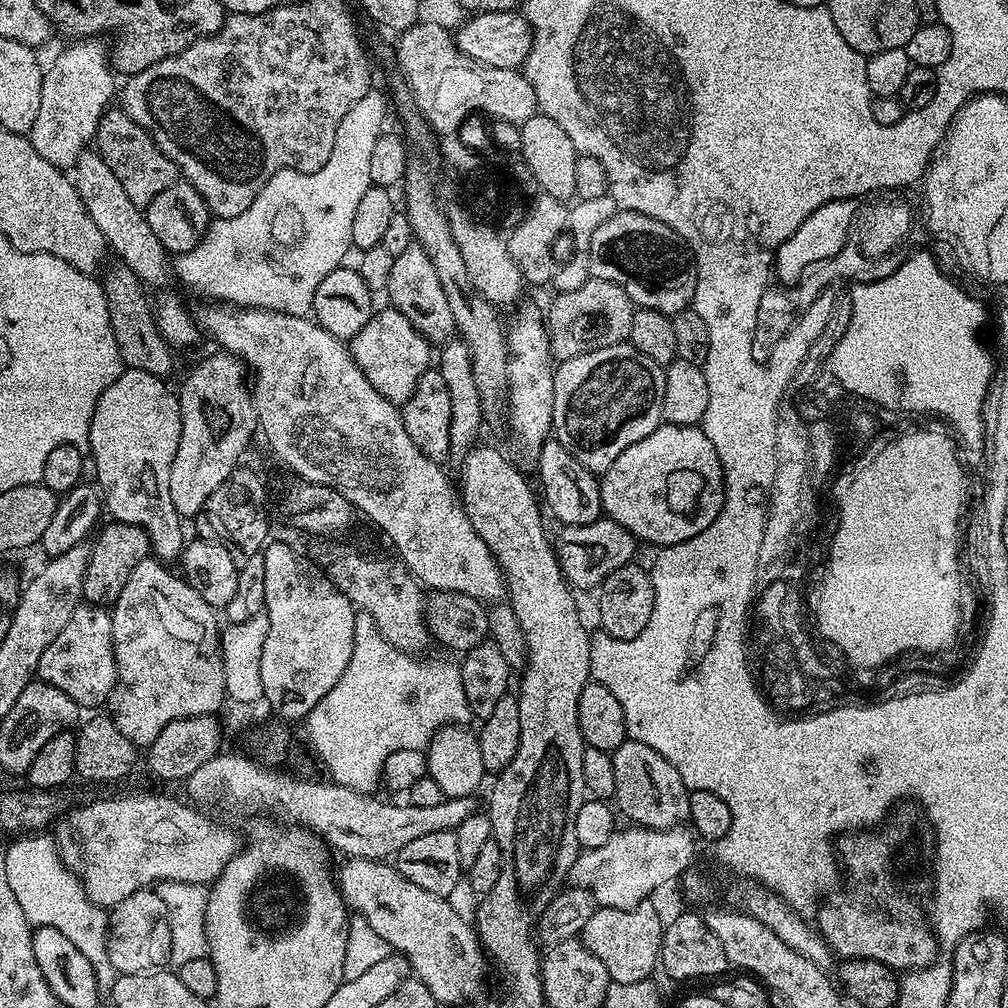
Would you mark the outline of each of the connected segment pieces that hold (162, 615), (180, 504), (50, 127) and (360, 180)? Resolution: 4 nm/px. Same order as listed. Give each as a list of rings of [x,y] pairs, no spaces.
[[[149,558],[138,562],[138,566],[134,566],[134,570],[130,574],[130,578],[126,578],[126,586],[122,586],[122,594],[118,594],[115,604],[111,605],[112,614],[112,645],[114,646],[114,658],[116,659],[116,685],[112,691],[112,699],[110,701],[110,718],[118,726],[118,730],[122,730],[122,734],[126,734],[126,738],[130,738],[130,742],[137,746],[147,746],[154,742],[154,738],[158,738],[158,734],[162,734],[162,730],[166,730],[166,726],[170,726],[170,722],[178,722],[178,718],[190,718],[191,716],[210,716],[219,713],[219,708],[226,704],[224,694],[224,668],[220,665],[218,652],[218,627],[216,628],[217,613],[206,602],[206,598],[202,598],[202,594],[198,594],[198,590],[194,590],[189,586],[188,581],[183,575],[171,572],[171,567],[165,566],[161,561],[155,558]]]
[[[216,350],[213,356],[205,358],[201,364],[196,365],[192,373],[184,380],[184,385],[178,388],[180,413],[182,414],[182,438],[178,446],[178,454],[174,454],[174,466],[170,466],[170,498],[174,502],[174,510],[182,518],[188,516],[199,517],[204,511],[206,498],[226,482],[236,471],[252,435],[257,435],[258,428],[255,423],[240,424],[240,399],[246,396],[246,368],[235,356]]]
[[[84,40],[81,44],[72,44],[52,65],[47,65],[42,82],[42,102],[38,105],[38,118],[34,118],[34,126],[30,133],[30,139],[34,150],[50,162],[50,166],[61,170],[75,169],[76,159],[86,151],[84,140],[91,141],[96,135],[100,120],[104,116],[112,95],[117,95],[117,77],[110,67],[110,54],[106,48],[96,41]]]
[[[369,90],[361,100],[354,102],[354,106],[350,106],[350,110],[346,110],[346,118],[342,118],[342,122],[338,126],[334,150],[330,150],[330,158],[326,158],[326,166],[322,166],[317,172],[295,172],[287,168],[274,174],[274,178],[270,178],[270,182],[266,182],[266,186],[262,186],[262,190],[258,190],[254,202],[250,202],[250,206],[246,210],[242,210],[242,214],[225,220],[213,219],[209,223],[204,237],[198,242],[198,246],[194,246],[194,250],[189,252],[181,252],[175,257],[176,276],[190,291],[197,292],[200,296],[209,296],[212,302],[223,302],[225,305],[237,308],[261,308],[267,312],[285,312],[291,316],[308,316],[312,312],[314,294],[318,290],[322,278],[326,278],[326,274],[330,274],[345,263],[344,255],[352,248],[350,225],[354,223],[354,213],[356,213],[358,201],[361,200],[362,194],[366,194],[368,188],[373,187],[370,178],[370,157],[374,151],[374,142],[378,142],[378,138],[385,131],[384,119],[388,116],[388,104],[376,91]]]

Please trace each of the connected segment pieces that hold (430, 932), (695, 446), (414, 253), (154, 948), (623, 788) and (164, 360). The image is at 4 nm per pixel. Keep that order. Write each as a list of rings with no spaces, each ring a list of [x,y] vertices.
[[[348,858],[338,872],[338,887],[344,903],[355,915],[360,916],[388,943],[393,953],[407,958],[415,979],[421,980],[434,994],[437,1005],[460,1004],[463,1000],[472,1000],[484,988],[484,960],[486,953],[480,947],[479,937],[476,935],[473,925],[468,924],[452,909],[452,900],[430,894],[430,890],[422,890],[422,886],[414,886],[410,878],[406,878],[395,866],[388,862],[378,860],[358,860]]]
[[[661,423],[654,434],[646,434],[646,438],[642,438],[642,442],[634,442],[630,450],[622,450],[614,466],[610,466],[600,480],[603,515],[618,522],[618,526],[625,528],[631,536],[643,543],[645,540],[648,544],[667,546],[686,542],[702,534],[702,530],[706,530],[706,526],[718,518],[723,505],[724,471],[710,438],[706,438],[703,427],[700,426]]]
[[[413,243],[402,254],[394,256],[394,266],[390,269],[390,282],[386,289],[391,307],[399,310],[432,346],[443,346],[447,340],[456,336],[454,314],[450,314],[450,302],[446,302],[446,290],[442,290],[442,282],[438,282],[438,273],[434,271],[434,262],[430,262],[430,254]]]
[[[144,889],[130,894],[115,905],[110,916],[110,934],[106,946],[109,964],[117,975],[139,976],[159,971],[169,965],[172,956],[172,939],[165,902],[157,891]]]
[[[626,738],[610,755],[614,764],[614,804],[623,819],[625,816],[628,822],[641,828],[674,828],[688,820],[690,789],[662,754]]]
[[[124,263],[105,271],[102,276],[104,295],[108,299],[109,318],[113,326],[114,338],[117,339],[118,350],[121,351],[124,368],[146,370],[146,374],[154,374],[161,378],[168,378],[172,372],[173,349],[164,340],[160,332],[157,317],[154,315],[154,304],[148,301],[145,285]]]

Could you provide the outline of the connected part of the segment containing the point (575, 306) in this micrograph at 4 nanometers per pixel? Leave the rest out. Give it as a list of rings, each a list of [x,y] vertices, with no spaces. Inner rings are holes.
[[[593,276],[586,286],[559,293],[555,298],[557,300],[546,308],[546,323],[552,338],[552,354],[557,361],[569,360],[578,354],[602,350],[628,340],[630,322],[634,322],[634,305],[622,286]]]

